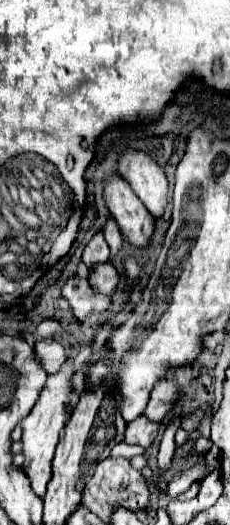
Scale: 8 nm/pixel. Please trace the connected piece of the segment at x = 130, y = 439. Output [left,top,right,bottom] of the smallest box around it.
[126,417,160,447]

